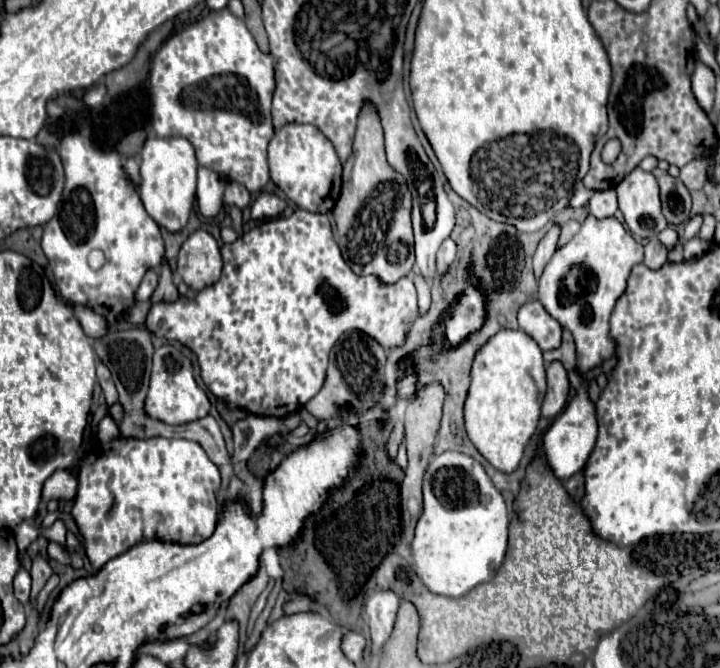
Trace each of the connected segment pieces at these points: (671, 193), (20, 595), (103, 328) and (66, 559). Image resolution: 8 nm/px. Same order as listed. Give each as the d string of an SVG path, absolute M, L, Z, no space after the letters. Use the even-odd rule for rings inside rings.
M662 175L660 183L660 199L662 199L662 213L670 225L680 225L690 219L692 199L686 185L672 175Z
M20 569L14 577L14 597L20 603L28 603L30 597L30 573L26 569Z
M68 303L68 305L72 307L74 317L80 321L80 325L82 325L82 329L84 329L84 333L86 333L88 337L96 339L96 337L106 335L108 323L106 323L106 319L104 319L102 315L90 311L88 307L80 307L80 309L78 309L78 305L74 305L74 303Z
M50 541L50 543L48 543L48 555L50 555L52 559L60 561L60 563L70 565L70 553L68 553L62 545L58 545L58 543L54 543L54 541Z

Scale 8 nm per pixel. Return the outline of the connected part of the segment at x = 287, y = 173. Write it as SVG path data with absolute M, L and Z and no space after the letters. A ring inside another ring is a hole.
M284 125L276 131L268 147L268 163L272 181L294 201L300 209L310 213L330 213L338 201L342 163L334 145L314 125Z

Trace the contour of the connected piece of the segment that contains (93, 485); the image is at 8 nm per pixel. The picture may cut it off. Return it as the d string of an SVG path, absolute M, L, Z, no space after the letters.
M114 439L114 447L92 449L78 471L78 493L74 497L72 519L84 539L84 551L90 565L98 571L110 559L122 555L130 547L150 539L162 539L168 543L196 545L206 541L218 523L218 499L220 471L210 461L200 443L188 439Z

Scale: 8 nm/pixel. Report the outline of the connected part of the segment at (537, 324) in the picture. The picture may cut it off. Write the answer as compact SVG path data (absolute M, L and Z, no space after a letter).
M528 301L518 311L518 325L524 329L542 351L560 347L562 327L560 323L542 307L540 301Z

